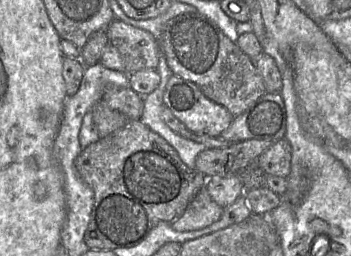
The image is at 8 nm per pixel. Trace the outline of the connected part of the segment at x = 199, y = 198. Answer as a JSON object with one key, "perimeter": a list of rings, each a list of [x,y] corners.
{"perimeter":[[[203,187],[184,213],[171,223],[171,227],[179,232],[200,230],[218,221],[222,217],[223,210]]]}

